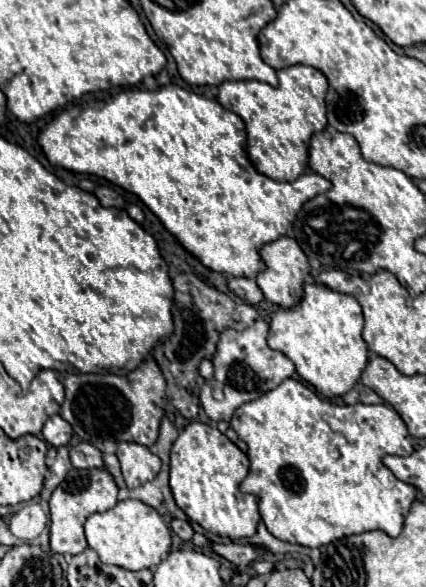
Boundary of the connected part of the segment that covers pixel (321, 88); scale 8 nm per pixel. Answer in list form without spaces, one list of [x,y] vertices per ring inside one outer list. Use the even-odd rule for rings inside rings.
[[[290,66],[278,72],[278,88],[258,80],[224,82],[218,88],[218,102],[238,114],[246,124],[248,156],[258,172],[280,180],[294,182],[308,170],[308,146],[314,132],[326,128],[326,76],[312,66]]]

